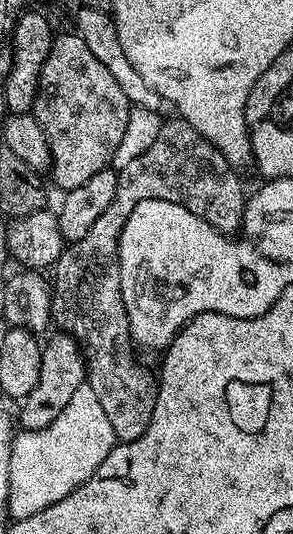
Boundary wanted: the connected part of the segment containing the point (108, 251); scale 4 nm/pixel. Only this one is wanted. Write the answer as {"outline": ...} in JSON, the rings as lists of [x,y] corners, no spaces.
{"outline":[[[180,119],[172,120],[162,120],[159,139],[155,139],[155,143],[151,143],[151,147],[147,147],[147,151],[143,151],[139,159],[131,159],[127,167],[120,169],[117,173],[115,199],[111,199],[107,211],[99,215],[98,221],[89,228],[87,235],[83,235],[83,239],[66,244],[57,264],[51,269],[52,320],[60,332],[69,334],[83,346],[87,354],[87,383],[99,398],[99,404],[107,414],[111,431],[118,442],[134,441],[139,439],[139,435],[143,435],[143,431],[147,431],[157,398],[154,374],[152,377],[143,366],[137,365],[136,359],[133,358],[135,346],[129,336],[127,311],[121,302],[117,240],[127,223],[127,215],[131,215],[131,211],[135,211],[135,203],[143,203],[143,199],[167,199],[171,203],[187,207],[187,211],[199,215],[199,219],[211,223],[211,227],[221,233],[233,235],[240,230],[245,214],[247,189],[245,193],[240,179],[237,178],[238,170],[229,165],[223,154],[211,142],[203,139],[203,135],[199,135],[199,131],[191,127],[191,123]]]}

